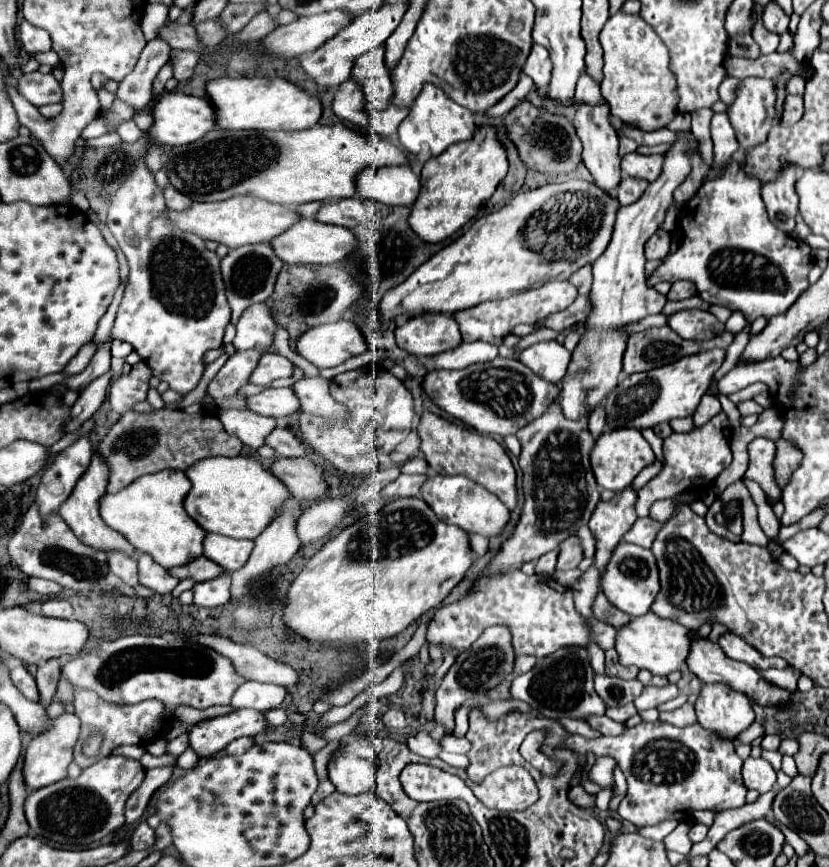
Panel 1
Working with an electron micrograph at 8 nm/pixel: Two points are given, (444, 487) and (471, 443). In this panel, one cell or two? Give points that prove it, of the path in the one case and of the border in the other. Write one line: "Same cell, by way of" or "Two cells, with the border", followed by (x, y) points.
Two cells, with the border (431, 474), (440, 474), (444, 477), (466, 476), (469, 480), (480, 484), (484, 489), (498, 496), (499, 500), (509, 510), (512, 510)

